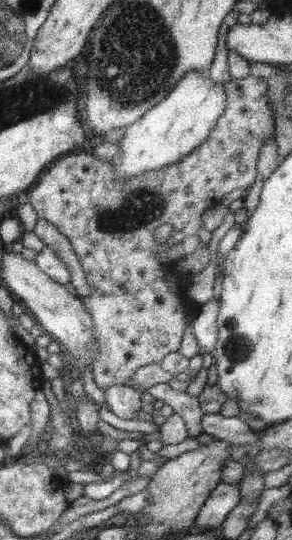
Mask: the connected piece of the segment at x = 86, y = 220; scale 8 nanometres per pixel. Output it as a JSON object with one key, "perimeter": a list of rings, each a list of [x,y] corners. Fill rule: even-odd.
{"perimeter":[[[248,75],[245,78],[230,79],[228,82],[225,82],[224,90],[227,98],[226,106],[222,114],[218,117],[214,128],[209,132],[209,136],[207,136],[204,142],[194,151],[190,152],[190,154],[186,154],[186,156],[182,157],[177,163],[157,168],[156,170],[146,171],[145,173],[129,179],[115,181],[113,179],[115,164],[112,160],[105,161],[97,159],[96,155],[86,154],[86,152],[82,152],[82,154],[67,154],[58,161],[55,161],[48,168],[49,171],[38,178],[35,182],[35,187],[32,187],[32,190],[29,192],[30,197],[28,198],[28,203],[30,203],[32,208],[36,211],[37,218],[44,218],[44,220],[50,222],[58,232],[61,232],[69,240],[72,250],[74,254],[76,254],[82,270],[86,275],[91,293],[83,299],[83,305],[86,307],[87,312],[90,313],[91,329],[95,336],[92,342],[96,344],[96,348],[92,351],[92,359],[90,359],[92,360],[90,369],[94,383],[96,383],[96,386],[102,391],[110,386],[126,386],[126,383],[130,381],[130,375],[132,375],[132,372],[136,371],[136,369],[151,363],[159,364],[160,360],[164,359],[166,354],[178,351],[178,347],[180,347],[182,341],[183,330],[185,326],[191,322],[197,304],[186,296],[187,281],[192,275],[182,274],[179,268],[176,267],[177,264],[179,264],[179,259],[167,259],[165,257],[165,248],[173,248],[175,244],[178,244],[187,236],[197,234],[202,228],[202,213],[204,210],[219,204],[222,196],[228,194],[228,192],[234,190],[234,188],[247,189],[255,181],[256,175],[258,174],[257,160],[260,146],[264,146],[264,140],[268,137],[272,137],[272,134],[275,132],[272,110],[270,110],[270,104],[268,103],[267,82],[263,78]],[[164,223],[170,223],[173,226],[173,231],[168,242],[164,242],[163,246],[162,242],[156,242],[154,240],[153,234],[158,226]]]}

